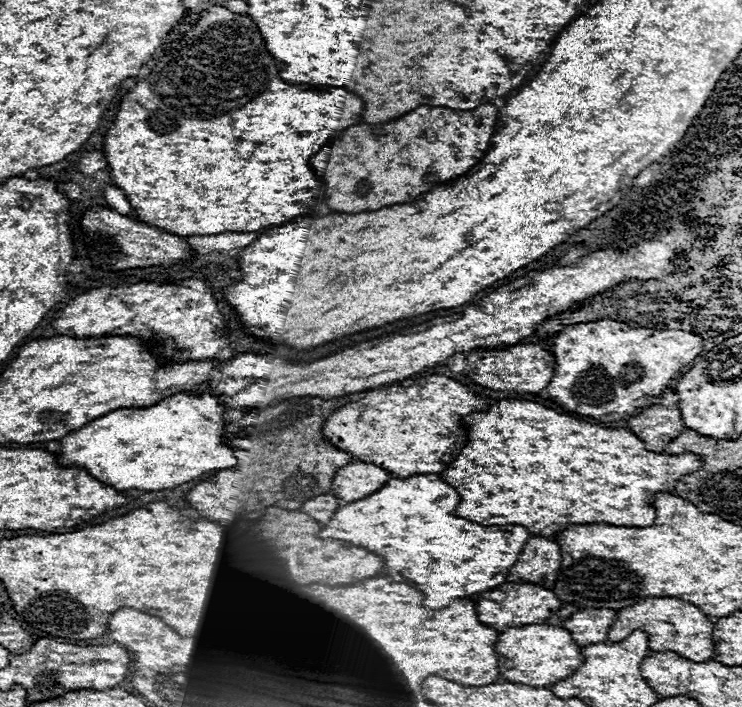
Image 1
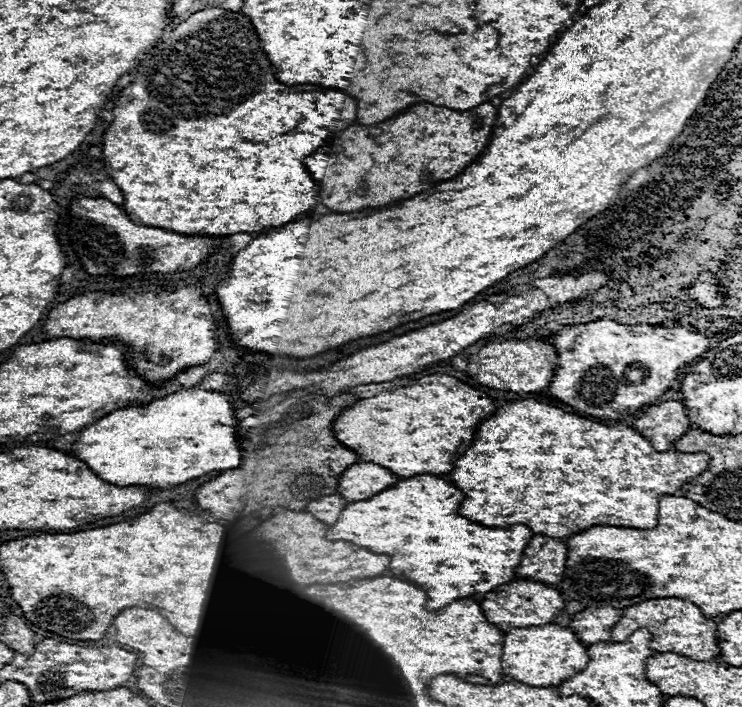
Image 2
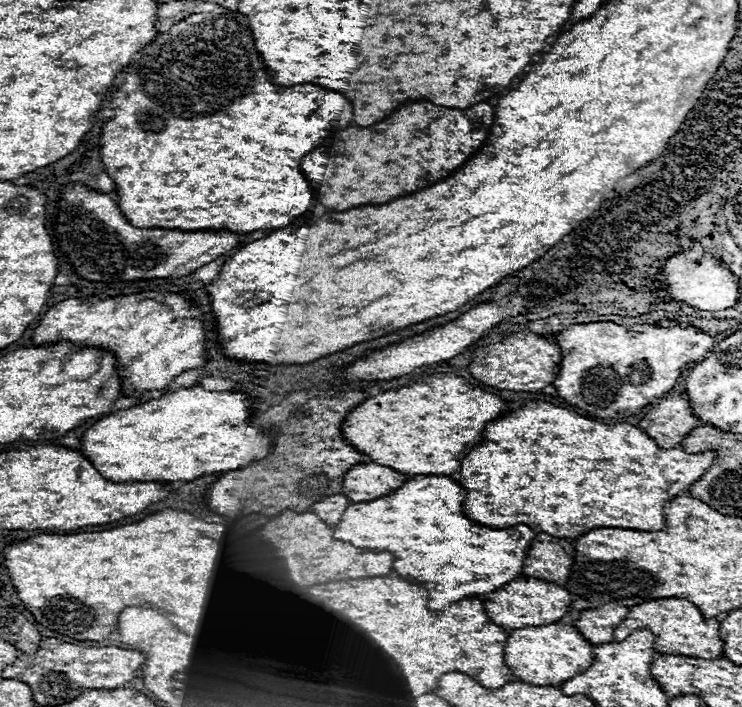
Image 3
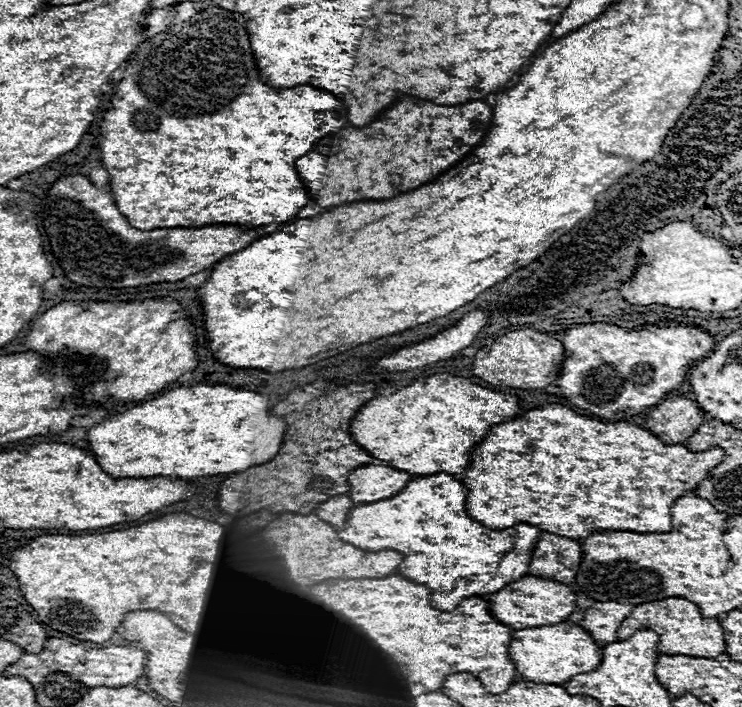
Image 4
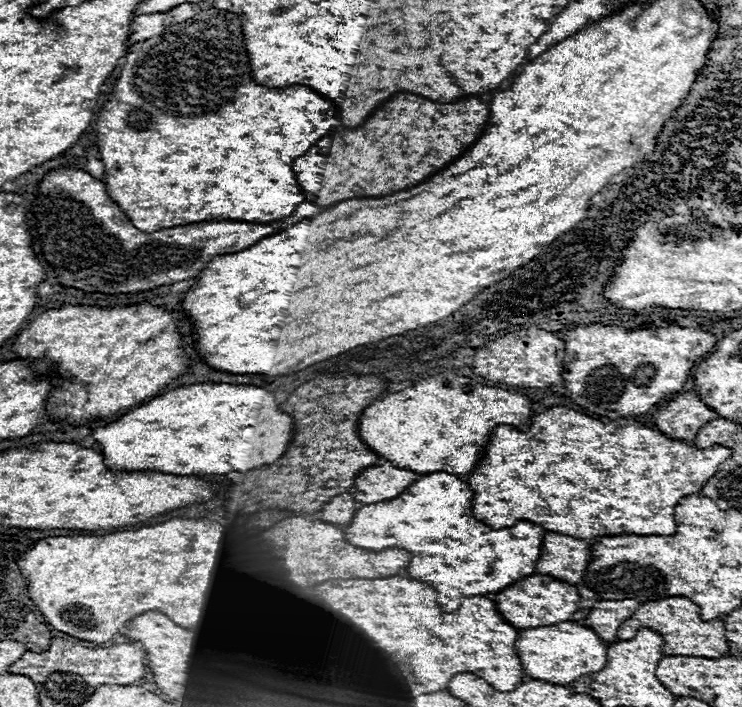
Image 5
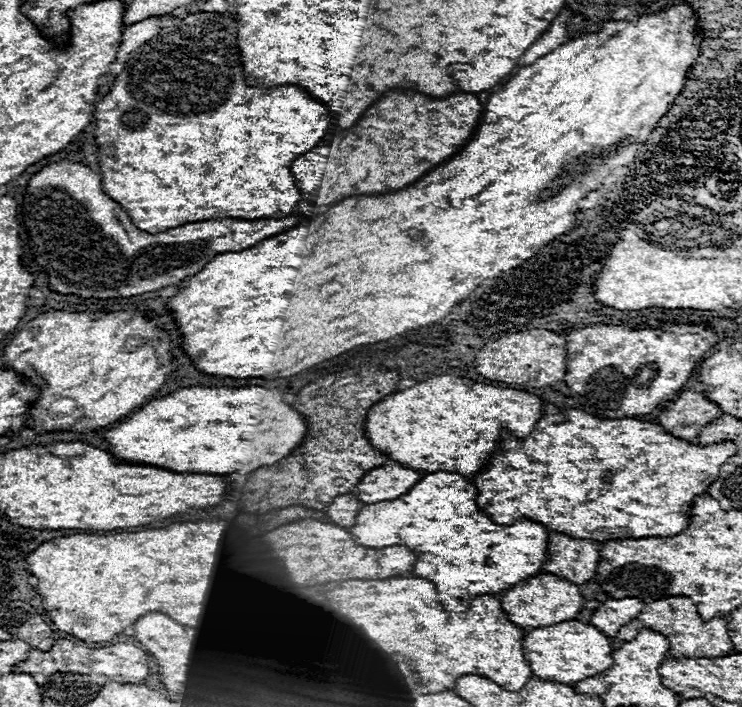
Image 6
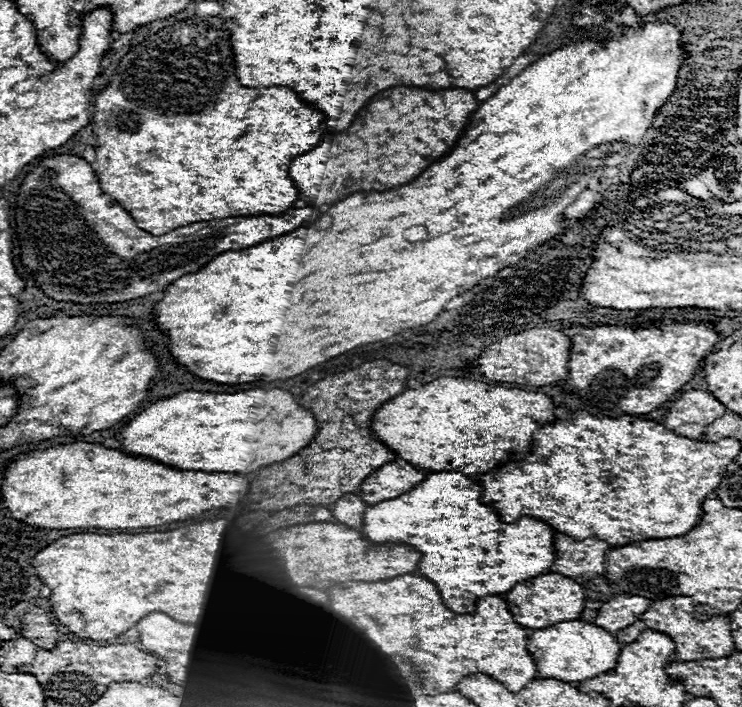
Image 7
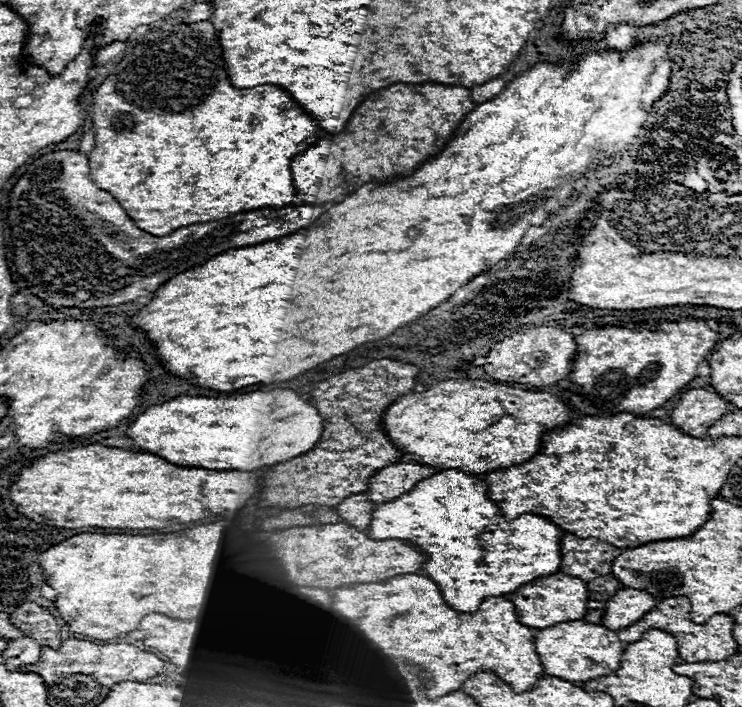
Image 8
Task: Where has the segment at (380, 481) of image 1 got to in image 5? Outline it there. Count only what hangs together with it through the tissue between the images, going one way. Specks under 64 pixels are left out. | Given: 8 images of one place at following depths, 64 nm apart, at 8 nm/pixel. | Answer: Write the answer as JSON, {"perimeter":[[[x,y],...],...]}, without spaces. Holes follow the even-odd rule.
{"perimeter":[[[392,464],[370,466],[356,476],[352,486],[352,496],[360,504],[376,504],[382,500],[396,498],[418,478],[420,478],[418,474],[396,468]]]}

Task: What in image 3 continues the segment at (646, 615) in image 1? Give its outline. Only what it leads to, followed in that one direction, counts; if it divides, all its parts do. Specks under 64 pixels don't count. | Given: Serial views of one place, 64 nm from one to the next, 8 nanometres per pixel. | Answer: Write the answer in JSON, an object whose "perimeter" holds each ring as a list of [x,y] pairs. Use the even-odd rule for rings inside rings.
{"perimeter":[[[650,600],[650,602],[644,602],[644,604],[632,606],[630,612],[628,612],[628,616],[626,616],[626,620],[620,622],[618,628],[614,630],[614,640],[622,642],[634,630],[640,630],[640,628],[646,628],[646,630],[650,630],[656,636],[654,650],[660,652],[660,654],[678,654],[678,656],[704,658],[704,660],[712,660],[712,658],[720,658],[722,656],[724,642],[720,638],[720,624],[718,624],[718,620],[716,618],[704,618],[702,612],[694,604],[690,604],[688,600]]]}

